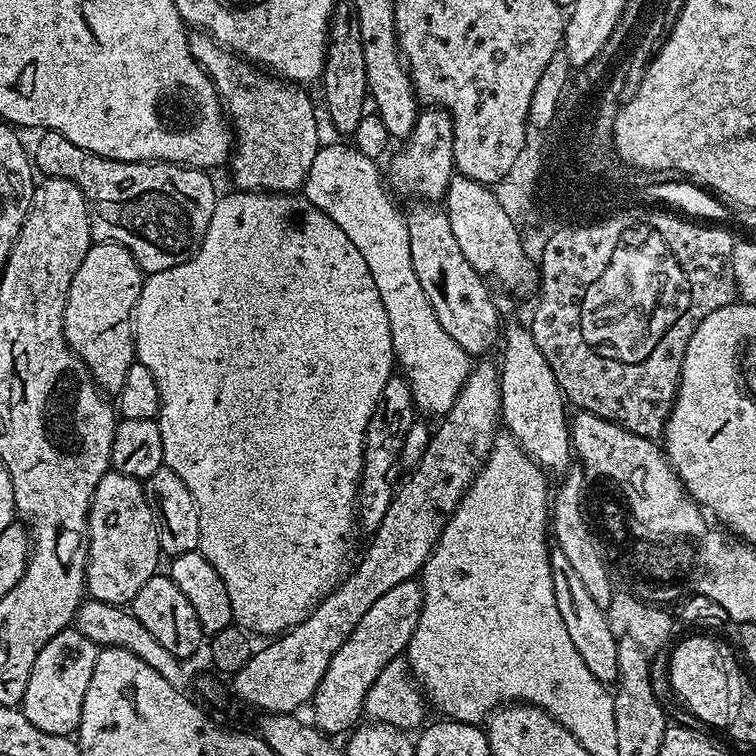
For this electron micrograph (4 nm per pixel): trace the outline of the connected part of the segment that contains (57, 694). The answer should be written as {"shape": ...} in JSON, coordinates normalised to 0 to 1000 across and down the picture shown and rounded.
{"shape":[[[99,828],[85,831],[45,870],[45,886],[40,886],[40,902],[34,902],[34,918],[29,939],[45,960],[61,966],[61,971],[95,974],[106,962],[108,929],[114,929],[114,907],[119,907],[119,892],[124,892],[124,876],[130,853],[119,849]]]}

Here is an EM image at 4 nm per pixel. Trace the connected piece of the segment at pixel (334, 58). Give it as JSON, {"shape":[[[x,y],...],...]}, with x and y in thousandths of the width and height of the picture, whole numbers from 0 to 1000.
{"shape":[[[446,4],[440,19],[439,30],[434,34],[434,65],[429,73],[429,143],[434,147],[434,159],[451,175],[452,179],[464,181],[474,172],[474,161],[483,153],[484,143],[489,132],[487,104],[484,103],[484,75],[479,73],[479,45],[474,40],[474,24],[471,13],[464,4]]]}

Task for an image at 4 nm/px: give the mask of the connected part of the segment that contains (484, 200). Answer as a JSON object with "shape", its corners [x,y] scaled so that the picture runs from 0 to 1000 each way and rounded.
{"shape":[[[607,230],[599,231],[593,255],[587,258],[585,266],[595,288],[595,306],[601,310],[601,316],[606,319],[606,327],[611,336],[616,336],[616,347],[627,352],[627,357],[642,368],[657,370],[667,381],[673,381],[677,386],[698,386],[710,380],[712,360],[706,353],[706,344],[693,335],[693,323],[688,319],[685,299],[675,291],[673,284],[664,278],[655,261],[652,250],[638,241],[627,241],[627,235],[616,235]]]}

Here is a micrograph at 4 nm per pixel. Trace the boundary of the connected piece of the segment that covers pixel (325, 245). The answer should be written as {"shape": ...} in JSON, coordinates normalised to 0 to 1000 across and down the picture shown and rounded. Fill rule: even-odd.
{"shape":[[[307,251],[303,259],[292,258],[287,263],[286,276],[278,288],[278,299],[272,304],[272,315],[253,344],[241,347],[234,354],[192,364],[190,377],[177,409],[177,443],[180,447],[180,476],[188,484],[197,487],[209,505],[209,516],[212,517],[209,560],[214,569],[217,612],[221,619],[230,622],[230,627],[235,627],[235,632],[241,632],[241,638],[246,638],[246,648],[251,648],[251,653],[257,659],[265,687],[265,724],[262,729],[275,739],[278,749],[283,749],[283,754],[288,754],[294,771],[299,775],[299,786],[304,786],[304,807],[308,821],[329,837],[345,836],[349,844],[360,844],[366,839],[380,836],[381,832],[397,825],[411,812],[414,804],[450,771],[462,750],[460,729],[466,725],[466,702],[474,698],[474,657],[471,649],[476,642],[476,628],[479,627],[484,563],[489,558],[489,548],[495,548],[495,537],[500,537],[500,526],[505,526],[505,511],[511,511],[511,505],[521,495],[516,421],[511,421],[511,405],[505,405],[505,394],[500,389],[500,378],[495,378],[495,368],[489,364],[489,352],[484,352],[484,341],[479,341],[474,325],[468,325],[468,320],[463,320],[463,315],[458,315],[458,304],[451,304],[447,300],[447,294],[442,294],[442,288],[426,283],[426,278],[415,274],[409,265],[403,265],[392,257],[356,257]]]}

